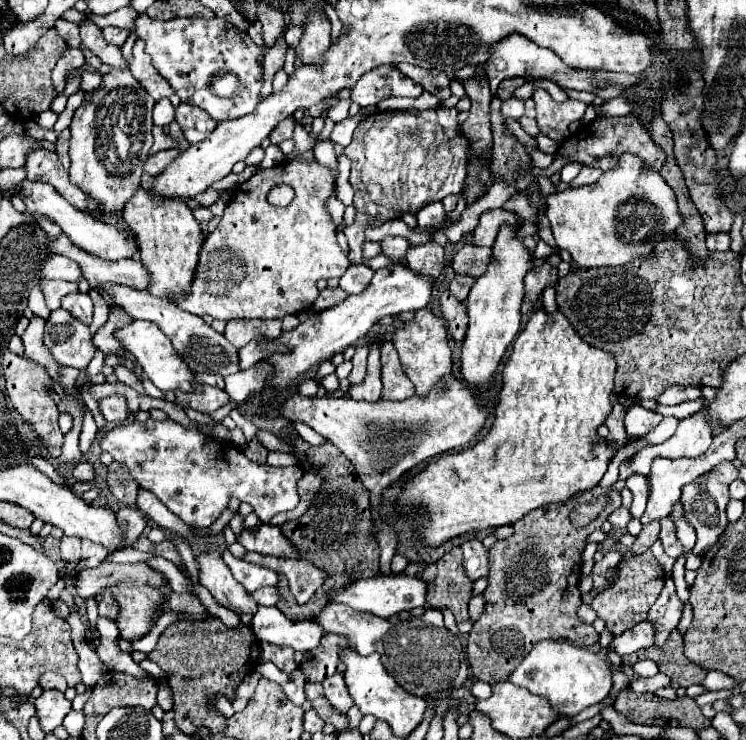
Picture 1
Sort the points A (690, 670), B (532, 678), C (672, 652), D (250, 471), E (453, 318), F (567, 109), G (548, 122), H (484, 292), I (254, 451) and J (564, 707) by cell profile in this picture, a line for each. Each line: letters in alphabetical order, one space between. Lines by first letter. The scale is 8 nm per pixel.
A C
B J
D
E
F G
H
I

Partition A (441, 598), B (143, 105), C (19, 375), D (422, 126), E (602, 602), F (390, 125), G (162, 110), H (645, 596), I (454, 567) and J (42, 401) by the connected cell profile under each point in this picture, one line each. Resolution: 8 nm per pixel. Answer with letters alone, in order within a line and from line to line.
A I
B
C J
D F
E H
G

